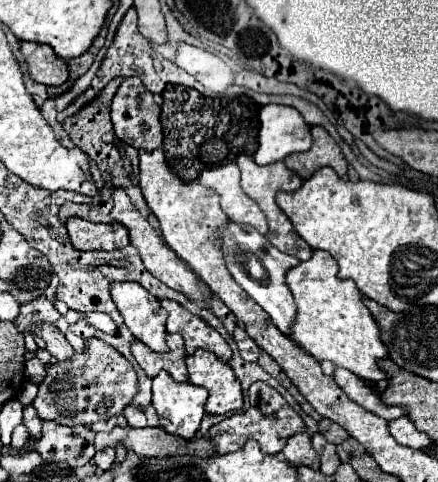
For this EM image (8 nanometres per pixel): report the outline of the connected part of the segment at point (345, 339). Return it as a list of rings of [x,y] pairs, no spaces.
[[[314,251],[310,261],[304,261],[288,271],[286,281],[298,303],[298,319],[294,323],[292,337],[312,357],[318,361],[332,361],[336,367],[344,367],[366,381],[378,383],[388,379],[378,367],[378,361],[388,355],[388,349],[380,339],[378,323],[364,305],[356,283],[338,279],[338,265],[330,253]]]

